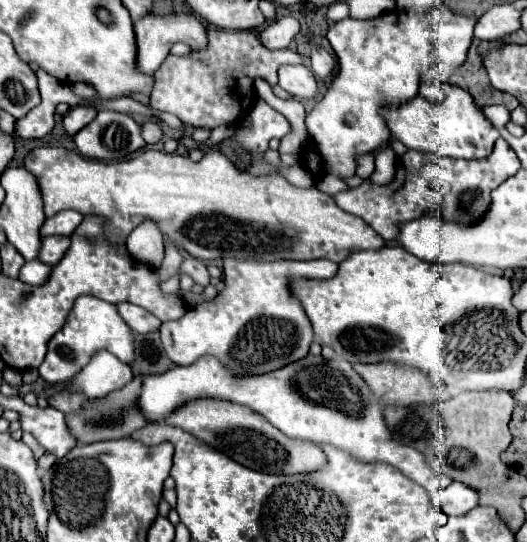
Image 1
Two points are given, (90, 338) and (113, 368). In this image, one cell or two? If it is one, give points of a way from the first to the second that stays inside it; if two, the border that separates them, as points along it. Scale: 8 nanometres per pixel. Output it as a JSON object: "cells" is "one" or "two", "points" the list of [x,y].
{"cells":"two","points":[[67,382],[83,370],[91,361],[91,358],[101,350],[114,354],[114,357],[119,358],[121,362],[130,365]]}

